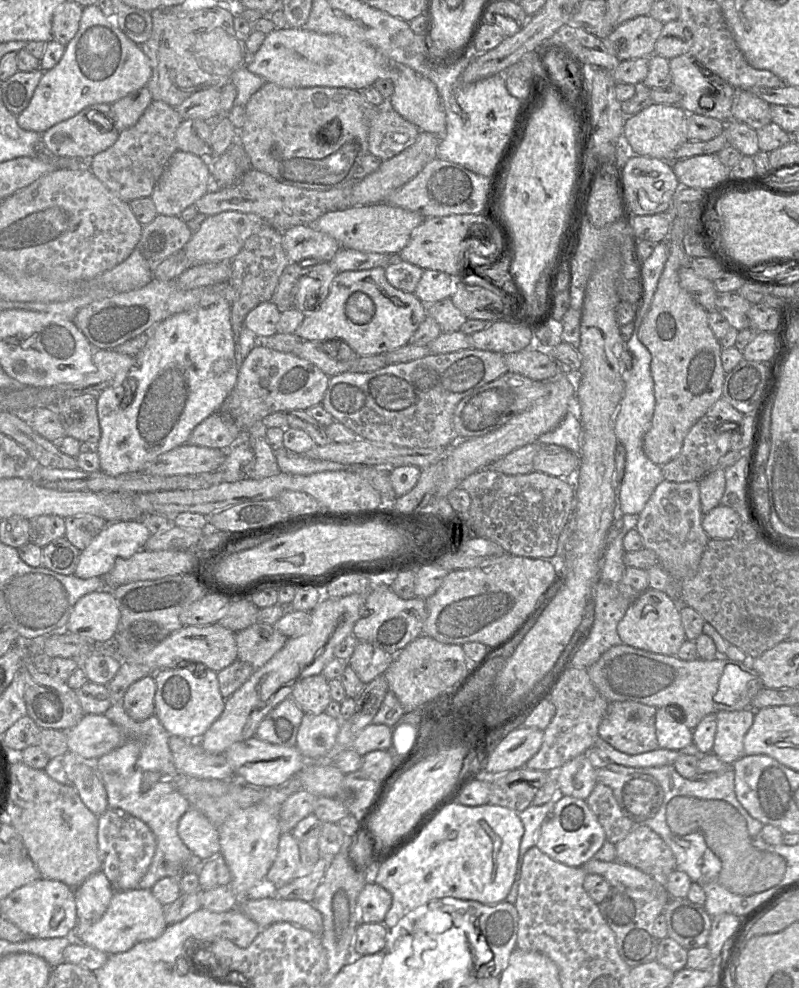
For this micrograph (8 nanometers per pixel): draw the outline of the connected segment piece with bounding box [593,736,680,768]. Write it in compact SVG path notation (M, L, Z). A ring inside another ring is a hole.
M600 736L596 740L593 749L602 752L611 762L637 768L673 765L678 756L680 756L679 751L663 748L637 755L629 755L614 749Z

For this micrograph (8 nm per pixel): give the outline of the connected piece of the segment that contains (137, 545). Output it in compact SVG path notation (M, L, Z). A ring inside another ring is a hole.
M138 520L107 523L81 551L74 575L80 579L105 576L117 558L127 559L143 549L150 535Z

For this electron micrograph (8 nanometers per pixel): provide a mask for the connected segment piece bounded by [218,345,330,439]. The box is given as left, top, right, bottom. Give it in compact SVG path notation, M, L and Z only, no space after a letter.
M255 345L239 368L236 384L218 411L228 412L241 432L241 439L259 420L275 412L307 410L321 404L330 376L294 352L279 352Z

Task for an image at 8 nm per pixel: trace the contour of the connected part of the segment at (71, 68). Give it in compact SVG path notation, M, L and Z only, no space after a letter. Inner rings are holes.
M96 4L86 6L77 33L65 45L60 61L44 71L28 106L17 116L17 124L24 130L42 134L87 106L112 104L145 87L151 75L150 61L141 46L111 23Z

